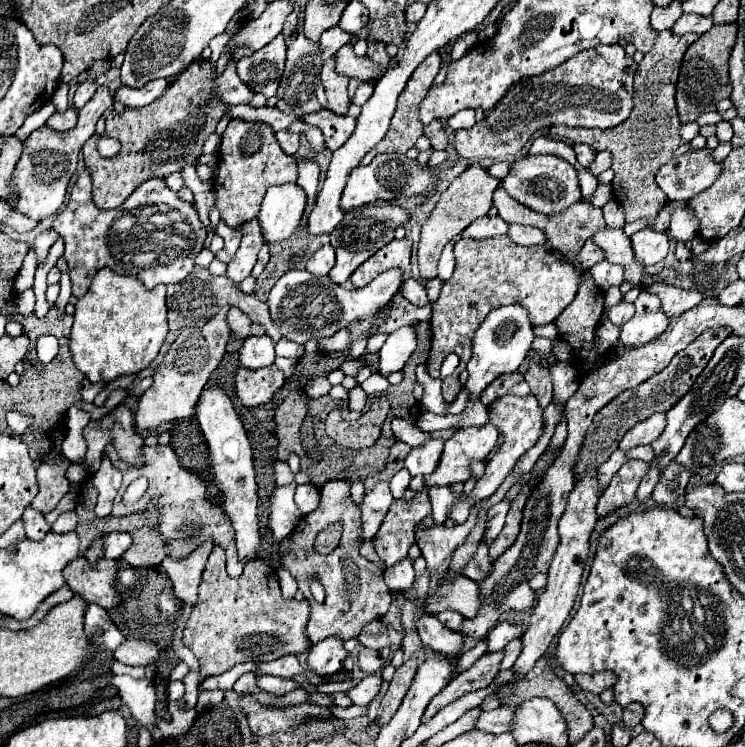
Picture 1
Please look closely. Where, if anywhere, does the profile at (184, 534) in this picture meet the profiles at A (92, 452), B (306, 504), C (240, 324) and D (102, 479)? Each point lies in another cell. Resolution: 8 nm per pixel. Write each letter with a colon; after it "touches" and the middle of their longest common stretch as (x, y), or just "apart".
A: touches (120, 457)
B: apart
C: apart
D: touches (115, 467)

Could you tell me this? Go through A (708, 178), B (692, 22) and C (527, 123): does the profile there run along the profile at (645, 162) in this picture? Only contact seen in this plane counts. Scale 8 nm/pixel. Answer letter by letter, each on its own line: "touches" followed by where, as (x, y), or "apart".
A: touches (660, 168)
B: touches (683, 34)
C: touches (609, 127)

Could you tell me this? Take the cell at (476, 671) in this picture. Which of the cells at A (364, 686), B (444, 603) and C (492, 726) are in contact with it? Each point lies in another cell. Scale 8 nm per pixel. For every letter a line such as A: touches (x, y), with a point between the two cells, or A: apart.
A: apart
B: apart
C: apart

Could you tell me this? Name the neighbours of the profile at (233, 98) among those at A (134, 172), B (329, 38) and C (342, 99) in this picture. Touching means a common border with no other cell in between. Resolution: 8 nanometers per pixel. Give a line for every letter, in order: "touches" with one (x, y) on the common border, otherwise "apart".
A: touches (214, 94)
B: apart
C: apart

